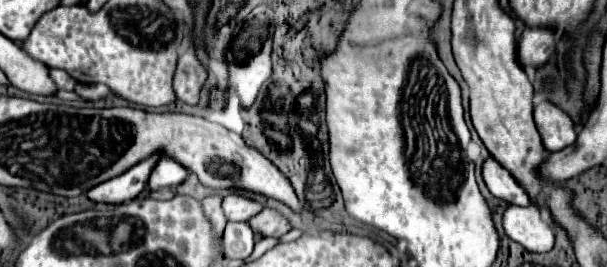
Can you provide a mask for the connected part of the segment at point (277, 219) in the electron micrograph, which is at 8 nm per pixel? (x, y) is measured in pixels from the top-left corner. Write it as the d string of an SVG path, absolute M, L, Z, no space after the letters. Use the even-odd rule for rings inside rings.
M274 209L260 211L248 223L250 223L250 227L254 231L260 231L264 237L282 237L284 233L288 233L292 229L290 223L288 223L288 219L282 213L274 211Z

